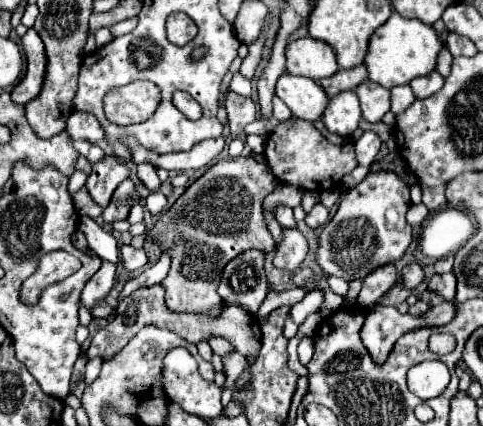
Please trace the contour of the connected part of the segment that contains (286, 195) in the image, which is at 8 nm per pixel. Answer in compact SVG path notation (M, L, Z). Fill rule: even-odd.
M279 183L275 187L275 191L271 195L267 195L267 199L263 201L263 207L273 213L275 205L279 205L279 203L283 203L283 205L299 205L301 203L301 195L303 193L299 191L299 187L291 187L287 183Z

